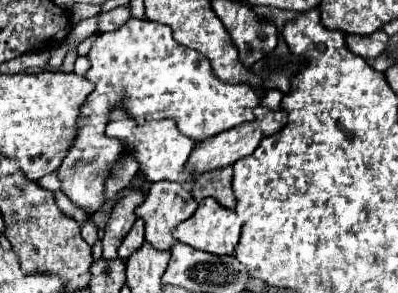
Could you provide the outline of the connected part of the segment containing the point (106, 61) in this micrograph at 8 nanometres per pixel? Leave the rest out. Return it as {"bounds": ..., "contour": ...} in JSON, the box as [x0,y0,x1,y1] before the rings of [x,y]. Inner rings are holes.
{"bounds":[58,19,260,215],"contour":[[[130,19],[116,31],[100,33],[88,59],[92,67],[84,77],[96,87],[80,107],[74,143],[58,167],[62,191],[88,215],[94,215],[96,209],[104,205],[106,179],[116,165],[118,155],[126,153],[120,139],[106,135],[112,111],[126,111],[138,125],[172,117],[184,135],[200,143],[244,121],[252,121],[254,109],[260,105],[256,89],[246,83],[228,85],[218,81],[204,57],[174,41],[168,25],[152,23],[148,19]],[[176,109],[180,109],[180,113]]]}

